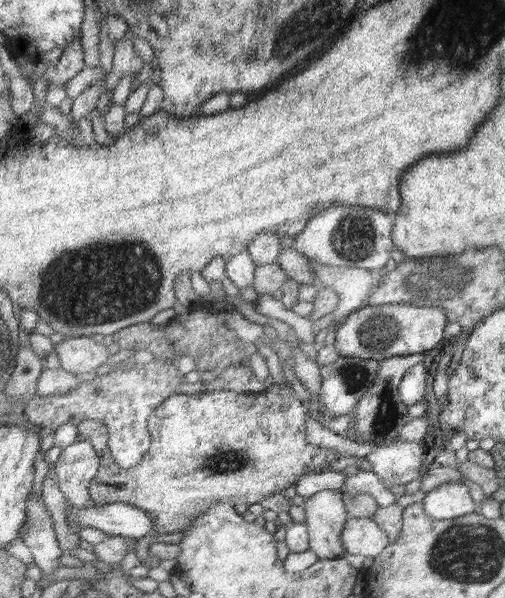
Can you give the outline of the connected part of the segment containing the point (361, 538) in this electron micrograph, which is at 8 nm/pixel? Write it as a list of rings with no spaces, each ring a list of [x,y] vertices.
[[[350,517],[343,530],[346,553],[376,559],[392,542],[388,531],[374,519]]]

